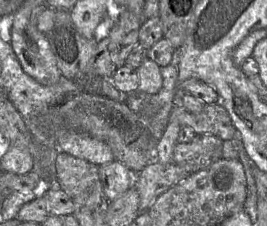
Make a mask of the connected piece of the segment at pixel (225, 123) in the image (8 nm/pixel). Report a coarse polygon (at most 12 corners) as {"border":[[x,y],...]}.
{"border":[[174,98],[180,126],[196,135],[212,134],[223,141],[235,138],[237,129],[219,102],[199,113]]}

